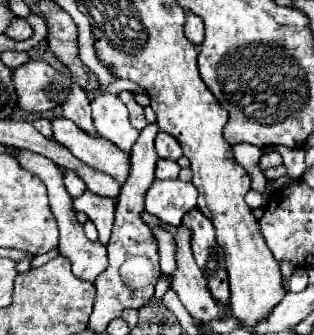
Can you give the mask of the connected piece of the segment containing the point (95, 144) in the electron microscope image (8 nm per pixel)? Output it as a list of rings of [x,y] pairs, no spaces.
[[[53,117],[51,125],[55,141],[67,147],[77,159],[91,165],[93,169],[109,173],[119,183],[127,179],[129,157],[125,153],[119,153],[119,149],[115,149],[111,141],[83,133],[79,127],[75,127],[73,121],[65,117]]]

